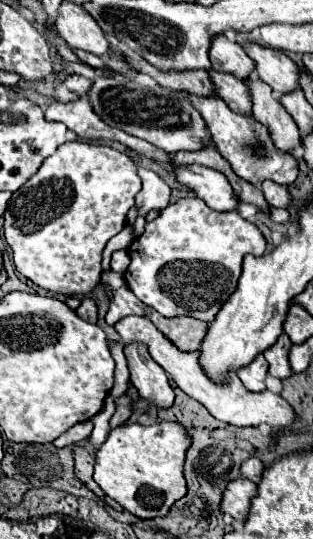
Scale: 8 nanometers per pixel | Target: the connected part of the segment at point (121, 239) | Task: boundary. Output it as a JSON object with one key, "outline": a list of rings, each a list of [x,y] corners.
{"outline":[[[124,227],[124,229],[106,245],[106,249],[104,249],[104,261],[102,261],[104,273],[110,271],[110,257],[112,257],[112,253],[114,253],[116,249],[122,249],[122,245],[130,245],[130,241],[132,241],[132,227]]]}

